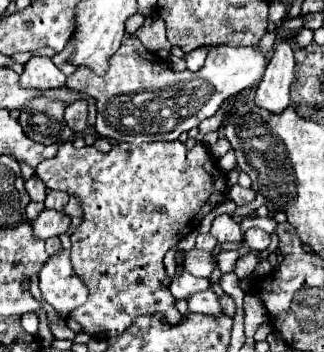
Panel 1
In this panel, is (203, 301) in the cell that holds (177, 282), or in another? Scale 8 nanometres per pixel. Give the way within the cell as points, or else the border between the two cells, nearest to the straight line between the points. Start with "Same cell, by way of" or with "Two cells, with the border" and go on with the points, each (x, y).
Two cells, with the border (187, 299), (190, 296), (197, 294), (198, 292), (203, 292), (210, 289)

